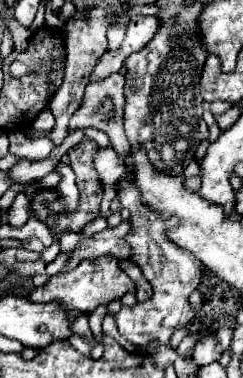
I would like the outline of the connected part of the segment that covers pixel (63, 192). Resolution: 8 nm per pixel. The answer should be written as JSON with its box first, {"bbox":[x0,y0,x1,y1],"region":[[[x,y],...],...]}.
{"bbox":[57,164,79,212],"region":[[[59,164],[57,172],[63,176],[61,184],[57,186],[57,192],[65,200],[69,212],[75,212],[77,204],[79,204],[79,192],[77,192],[77,186],[75,186],[75,174],[67,164]]]}

